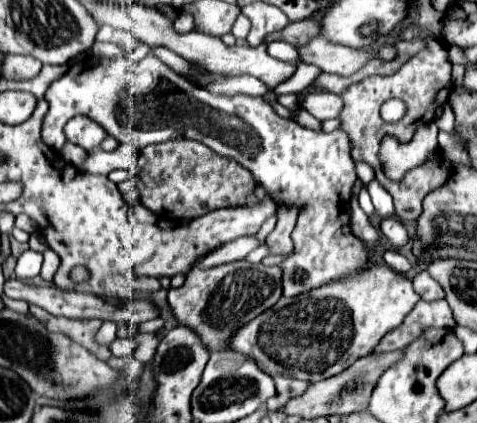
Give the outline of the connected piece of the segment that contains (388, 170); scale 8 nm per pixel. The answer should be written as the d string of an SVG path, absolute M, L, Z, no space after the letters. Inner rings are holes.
M435 122L423 125L416 129L415 137L409 143L399 143L391 135L383 137L379 147L379 161L389 179L401 180L409 170L425 163L431 151L439 151L437 125Z

